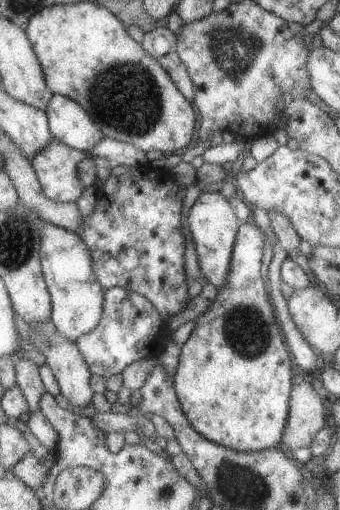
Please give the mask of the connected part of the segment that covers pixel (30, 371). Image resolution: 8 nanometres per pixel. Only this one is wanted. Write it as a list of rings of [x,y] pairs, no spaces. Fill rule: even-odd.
[[[25,358],[17,359],[16,380],[30,404],[30,414],[39,411],[41,397],[47,392],[41,378],[40,366]]]

